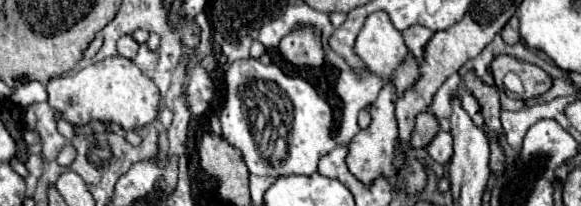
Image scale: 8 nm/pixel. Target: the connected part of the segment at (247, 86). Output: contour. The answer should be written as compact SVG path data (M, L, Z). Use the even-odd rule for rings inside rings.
M241 59L225 71L225 95L221 101L219 121L227 141L243 153L243 159L253 175L313 175L323 155L333 151L337 143L331 137L331 107L317 91L301 77L287 77L277 65L263 65L257 59Z

